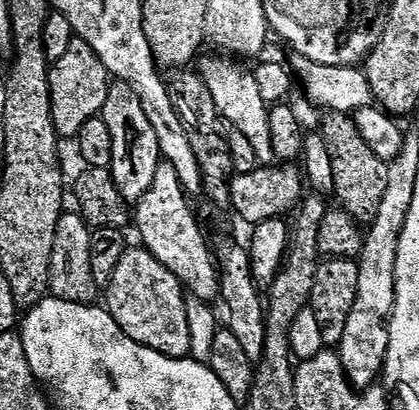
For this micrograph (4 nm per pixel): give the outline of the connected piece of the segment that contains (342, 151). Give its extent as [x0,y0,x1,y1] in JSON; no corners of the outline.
[321,112,389,223]

